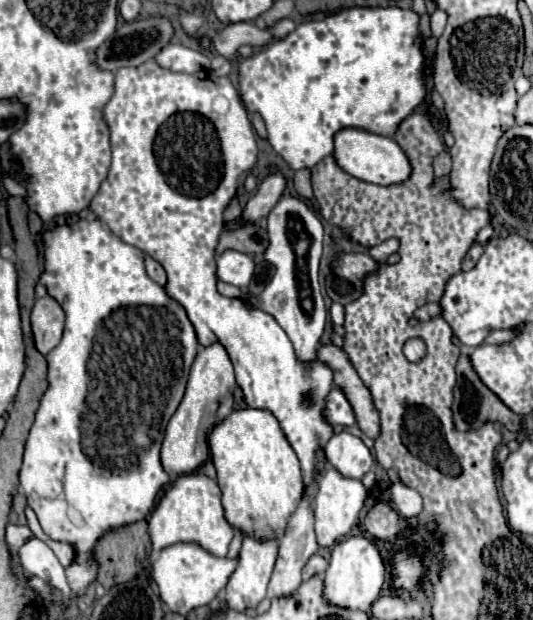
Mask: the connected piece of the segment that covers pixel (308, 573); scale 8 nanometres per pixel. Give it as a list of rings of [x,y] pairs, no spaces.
[[[314,555],[314,557],[310,557],[310,561],[306,563],[304,573],[302,573],[302,579],[308,581],[312,575],[322,575],[322,573],[326,571],[326,567],[328,567],[328,561],[326,561],[322,555]]]

